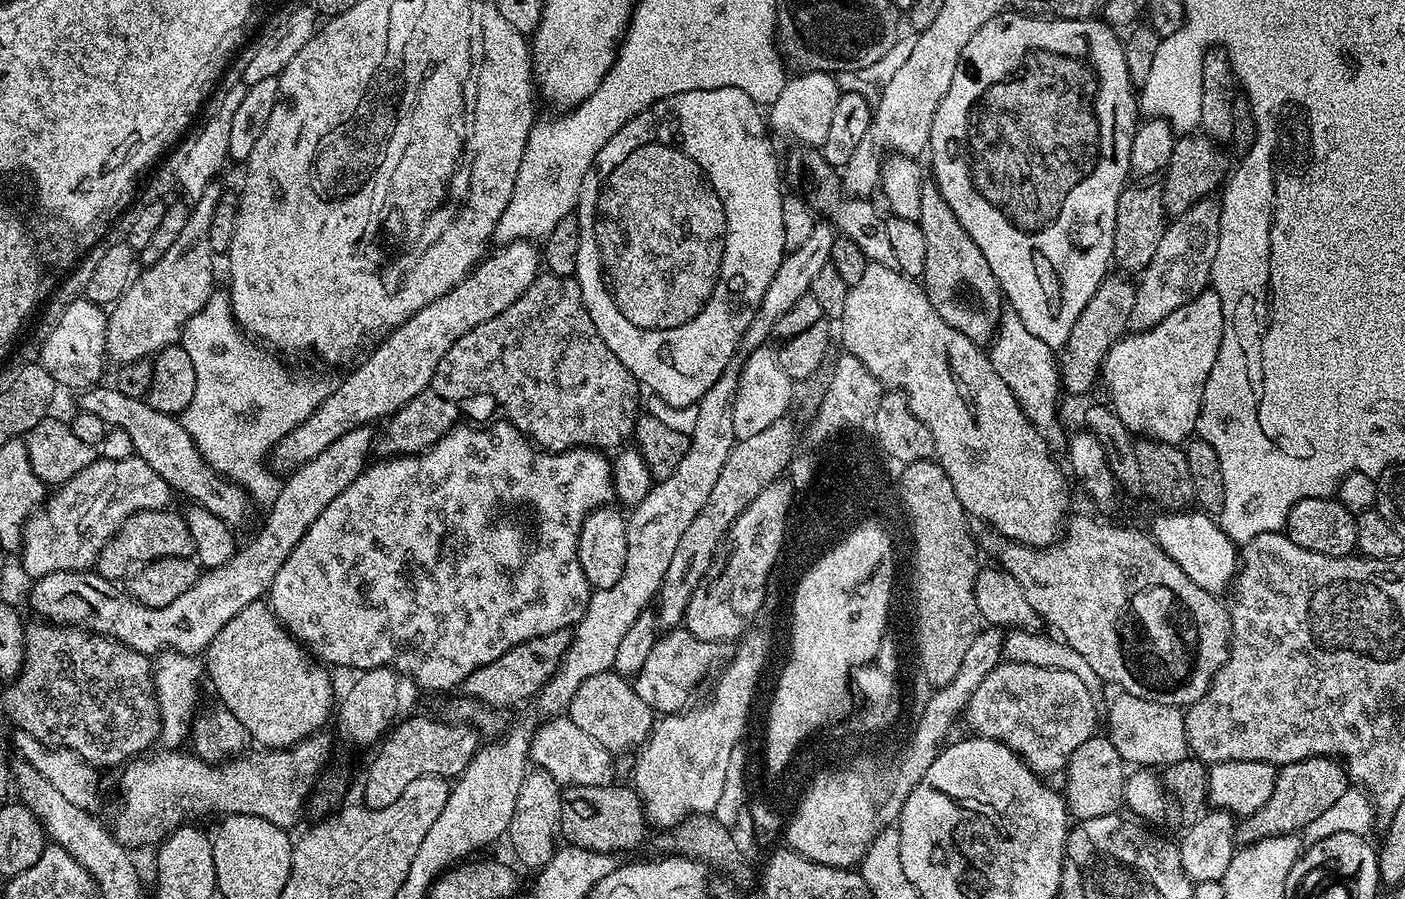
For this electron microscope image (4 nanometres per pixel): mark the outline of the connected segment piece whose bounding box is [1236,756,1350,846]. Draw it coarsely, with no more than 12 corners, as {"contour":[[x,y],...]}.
{"contour":[[1330,756],[1283,765],[1270,802],[1236,829],[1241,845],[1299,833],[1346,794]]}

